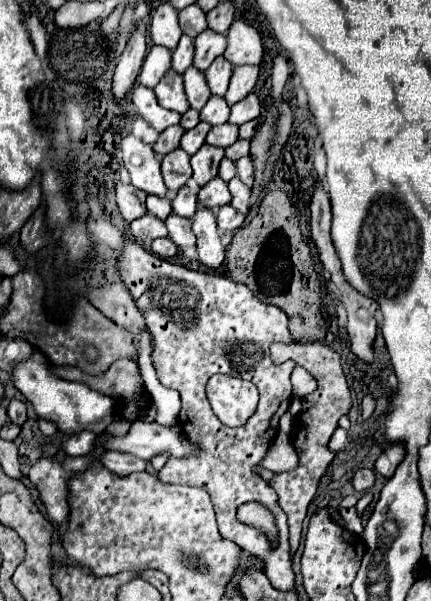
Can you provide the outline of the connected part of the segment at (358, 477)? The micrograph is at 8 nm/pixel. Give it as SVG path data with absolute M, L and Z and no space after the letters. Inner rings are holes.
M361 468L361 470L355 472L355 476L353 476L353 486L355 486L355 490L365 492L365 490L369 490L373 484L375 484L375 472L373 472L373 470Z

